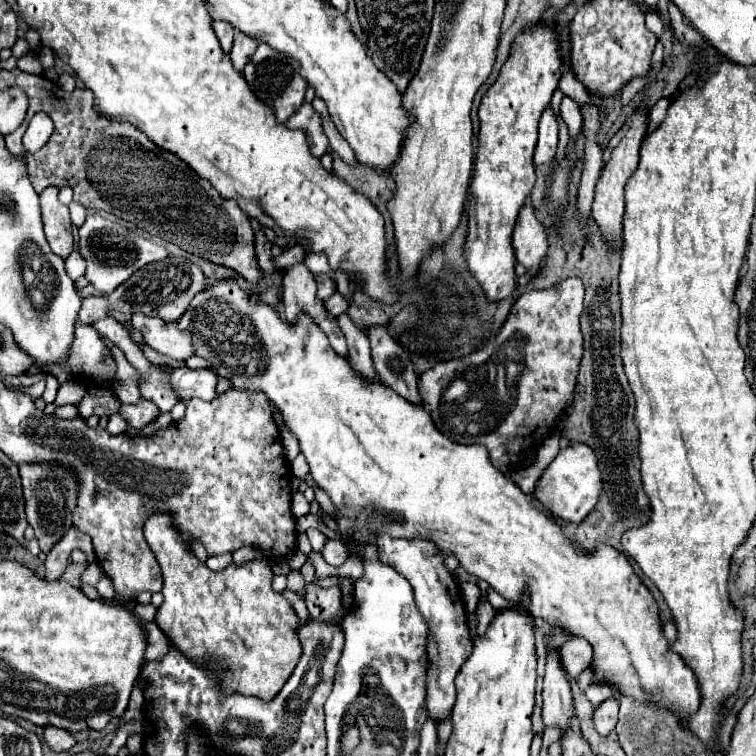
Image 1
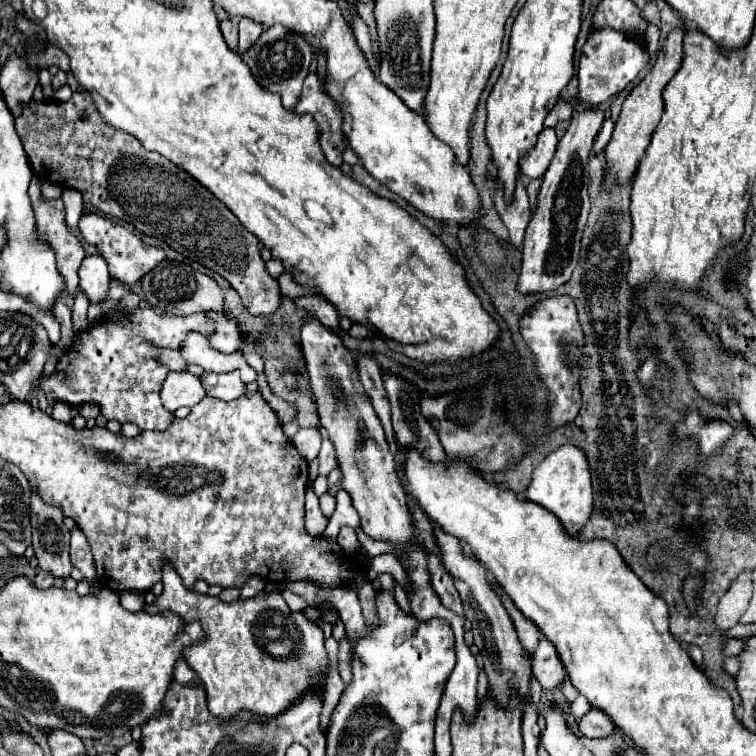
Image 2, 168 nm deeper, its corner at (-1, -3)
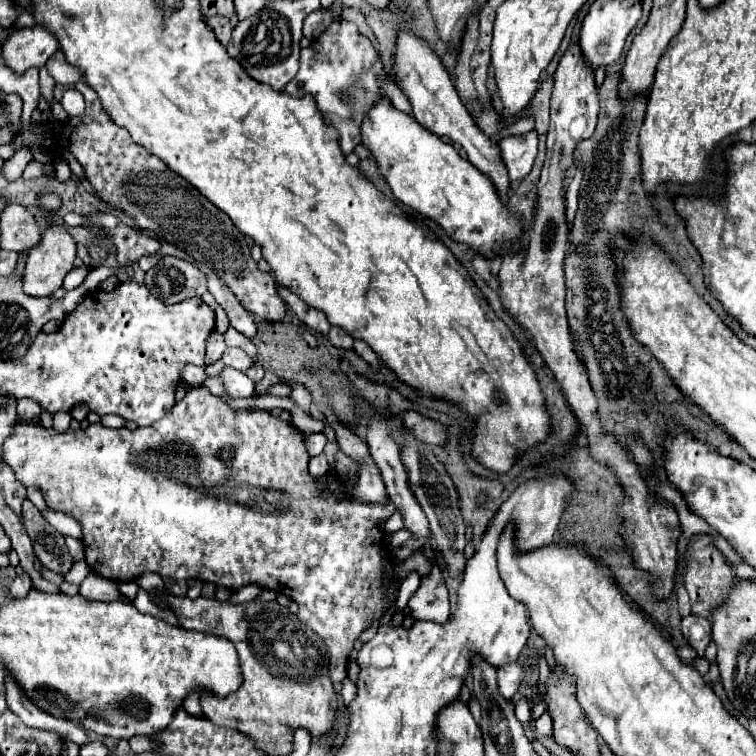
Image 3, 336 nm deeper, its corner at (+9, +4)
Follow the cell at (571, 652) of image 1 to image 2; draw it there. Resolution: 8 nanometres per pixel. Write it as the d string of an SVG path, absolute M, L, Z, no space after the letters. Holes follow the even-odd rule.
M546 638L540 640L540 646L532 654L532 670L544 690L560 688L566 678L566 668L554 648Z

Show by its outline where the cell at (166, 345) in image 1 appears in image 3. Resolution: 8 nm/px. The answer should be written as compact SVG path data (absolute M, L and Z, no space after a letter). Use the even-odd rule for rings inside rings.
M228 347L226 353L222 355L222 361L224 361L224 365L238 369L238 371L246 371L248 367L254 365L254 357L250 357L246 351L236 349L236 347Z

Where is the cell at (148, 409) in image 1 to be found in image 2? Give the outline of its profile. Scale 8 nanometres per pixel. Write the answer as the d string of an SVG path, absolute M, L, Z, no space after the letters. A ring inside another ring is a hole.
M138 308L134 314L120 312L118 318L104 318L102 324L74 338L68 352L58 360L56 370L50 376L42 376L40 382L34 384L34 390L40 386L56 402L72 406L96 402L106 420L118 420L120 424L132 422L140 430L166 430L174 414L162 406L158 392L168 368L156 360L156 352L150 344L176 350L184 342L188 330L210 334L214 326L208 324L204 312L172 316L158 314L152 308Z

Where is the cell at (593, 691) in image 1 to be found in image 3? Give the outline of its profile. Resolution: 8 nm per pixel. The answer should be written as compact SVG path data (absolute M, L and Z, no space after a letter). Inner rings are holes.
M544 713L536 723L534 723L534 729L538 735L544 735L544 737L550 737L552 735L552 719L548 713Z

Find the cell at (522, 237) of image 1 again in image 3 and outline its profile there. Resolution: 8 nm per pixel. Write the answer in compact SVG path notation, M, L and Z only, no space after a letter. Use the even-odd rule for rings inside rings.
M404 31L398 37L396 75L392 79L402 89L402 93L410 99L414 119L424 129L436 133L438 137L448 135L454 141L458 141L466 149L468 161L472 165L476 165L482 173L486 173L494 181L494 185L498 189L498 195L502 197L504 203L508 203L508 185L510 185L510 179L508 179L508 173L506 173L506 169L504 169L504 165L500 161L498 145L476 127L472 115L468 113L466 105L458 97L452 81L450 81L450 75L444 69L444 65L440 63L440 59L432 53L432 49L422 39L414 37L410 31Z

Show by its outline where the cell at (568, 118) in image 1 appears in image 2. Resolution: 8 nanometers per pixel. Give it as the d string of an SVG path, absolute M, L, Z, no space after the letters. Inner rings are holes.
M602 28L600 32L590 34L590 38L584 44L582 60L578 66L578 78L580 78L580 100L586 106L598 106L606 102L610 96L616 96L622 92L630 82L640 78L648 68L648 54L642 48L640 42L628 40L620 32L614 32L610 28Z

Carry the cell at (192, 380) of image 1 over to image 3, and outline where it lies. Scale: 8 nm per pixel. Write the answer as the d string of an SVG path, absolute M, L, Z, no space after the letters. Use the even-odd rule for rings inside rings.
M226 367L220 377L226 383L226 389L232 397L254 397L256 395L256 383L248 379L242 371L236 371L232 367Z

